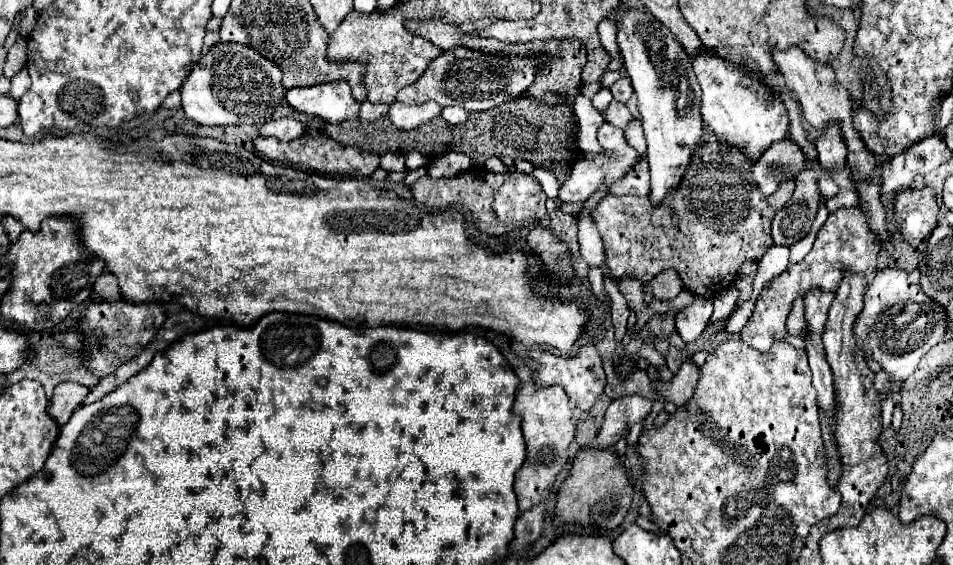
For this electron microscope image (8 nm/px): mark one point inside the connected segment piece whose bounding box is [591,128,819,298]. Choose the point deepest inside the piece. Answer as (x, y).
(716, 220)

